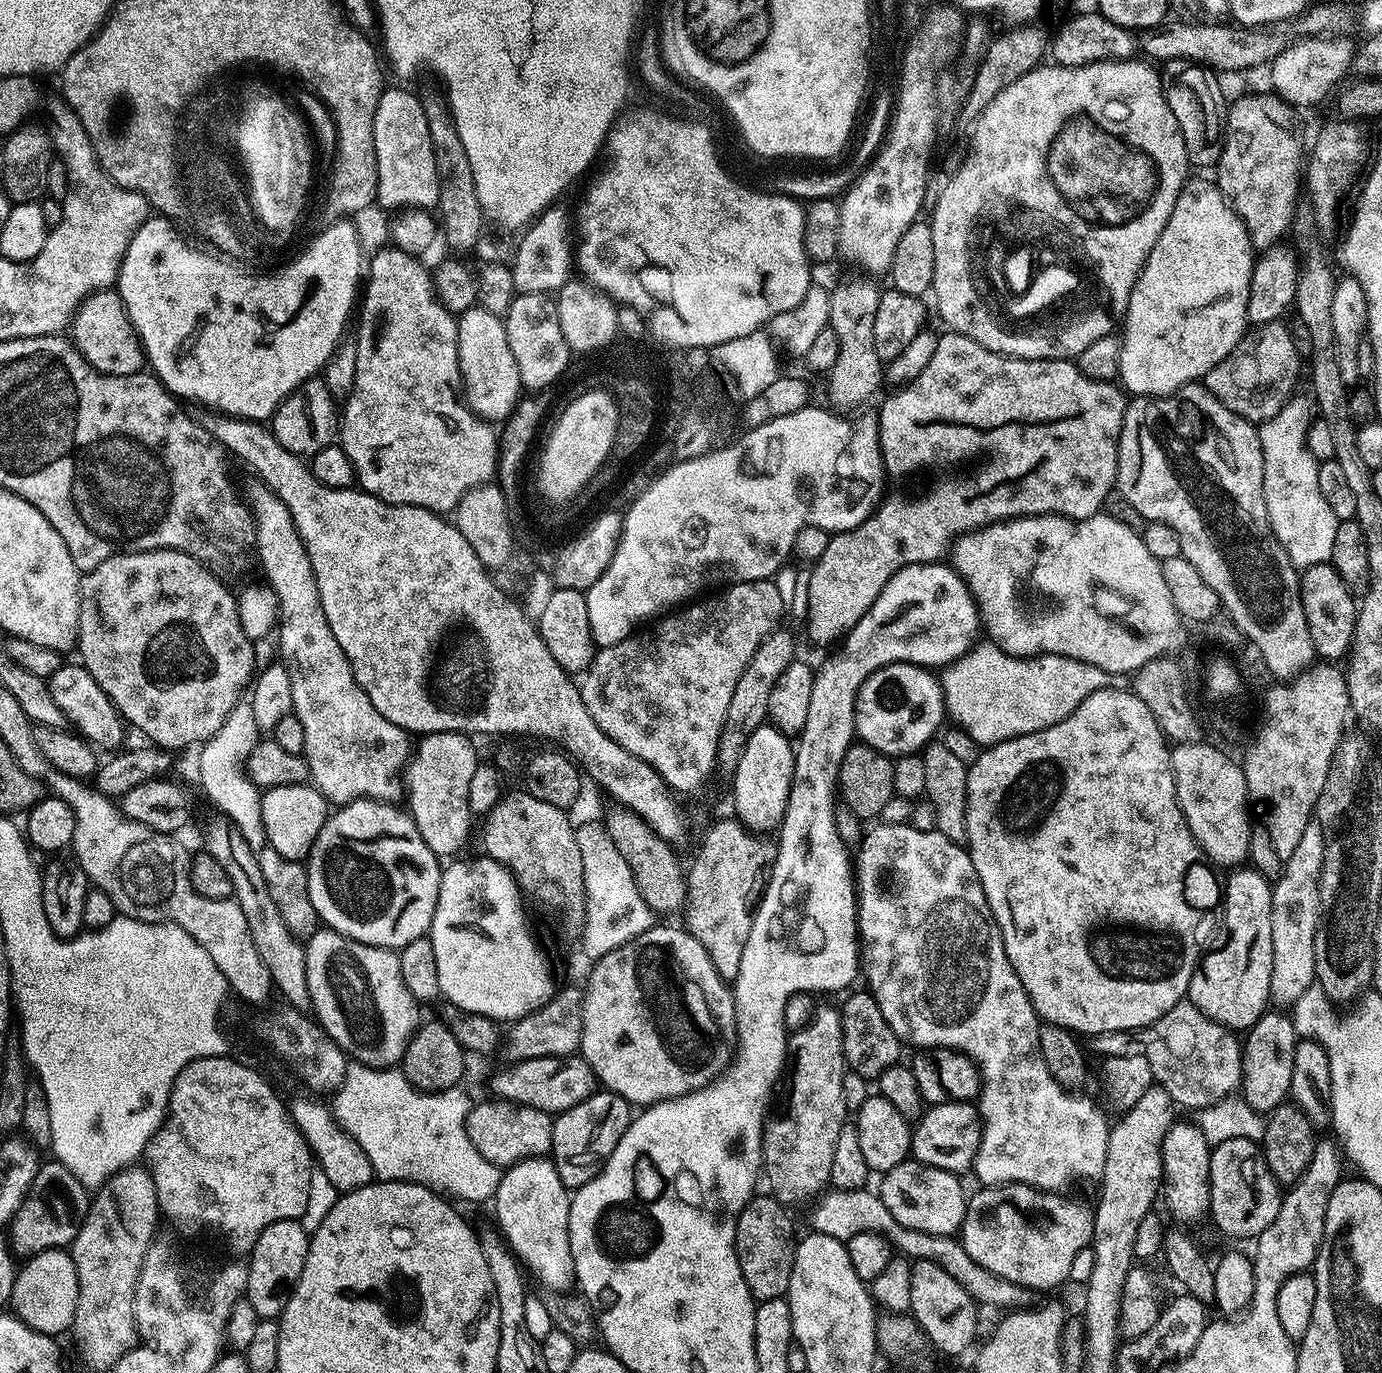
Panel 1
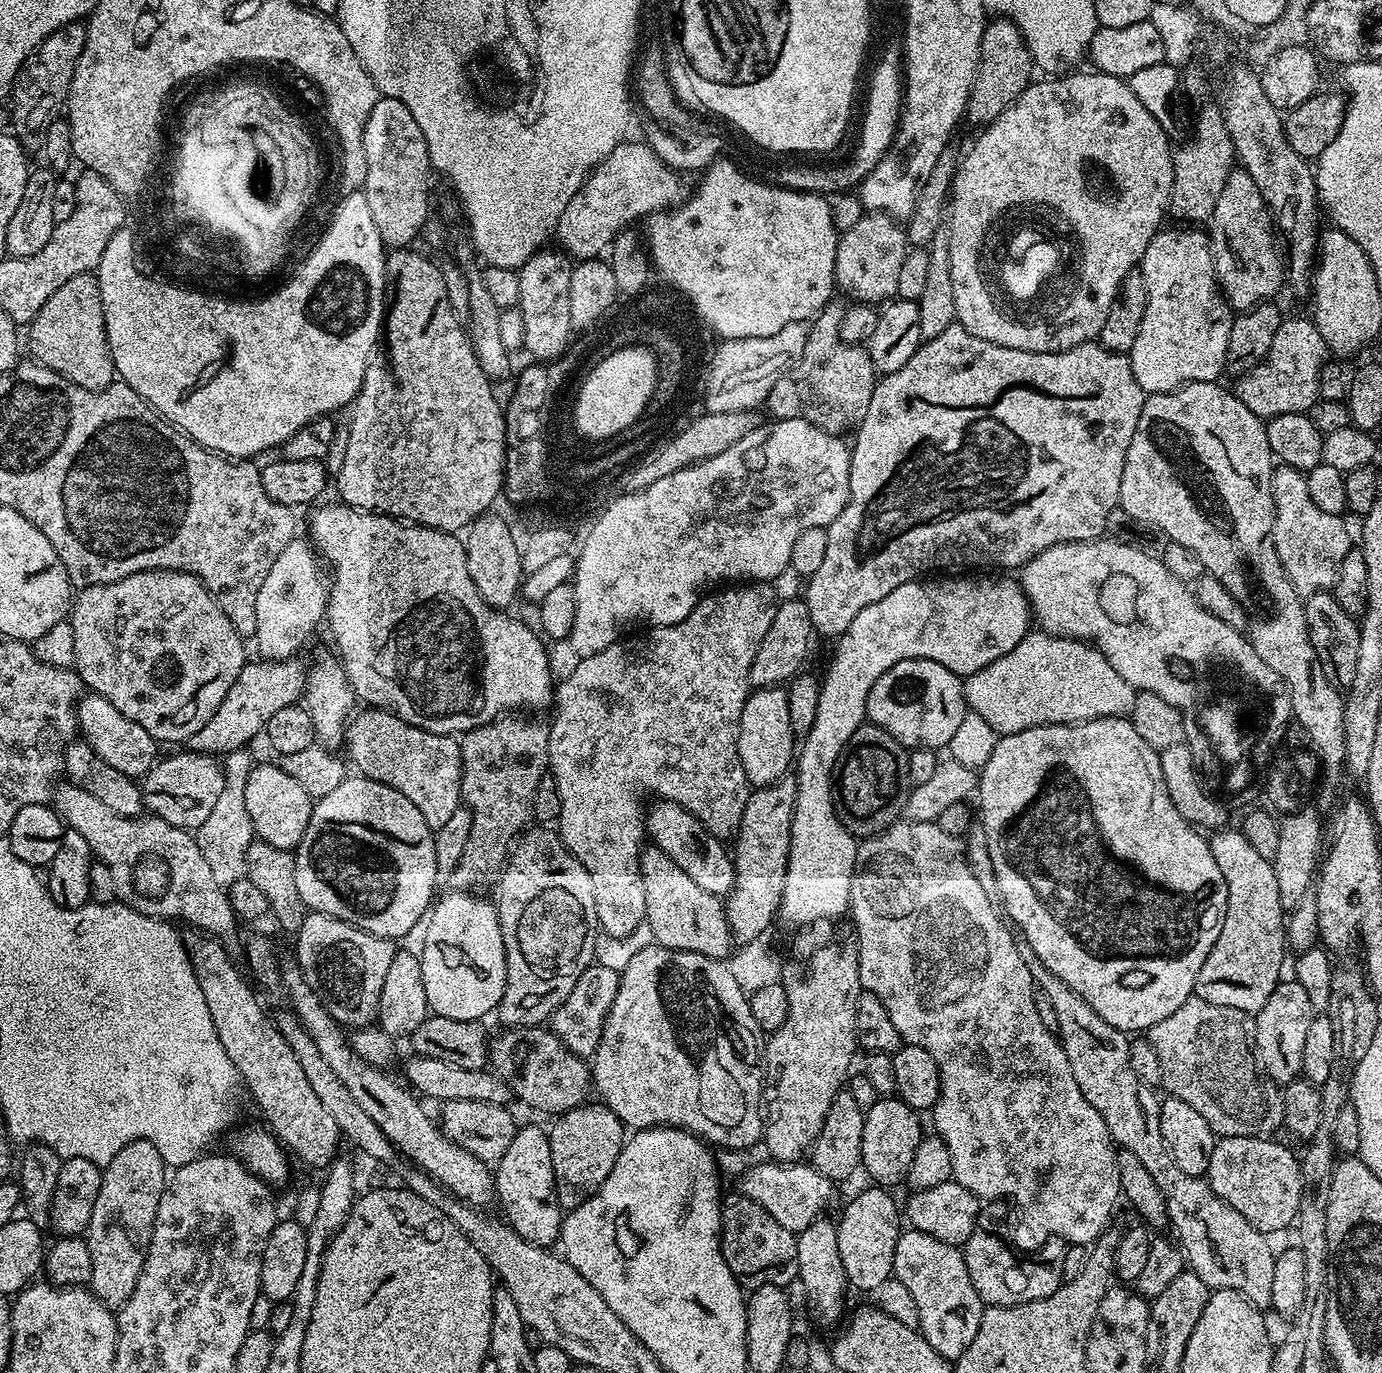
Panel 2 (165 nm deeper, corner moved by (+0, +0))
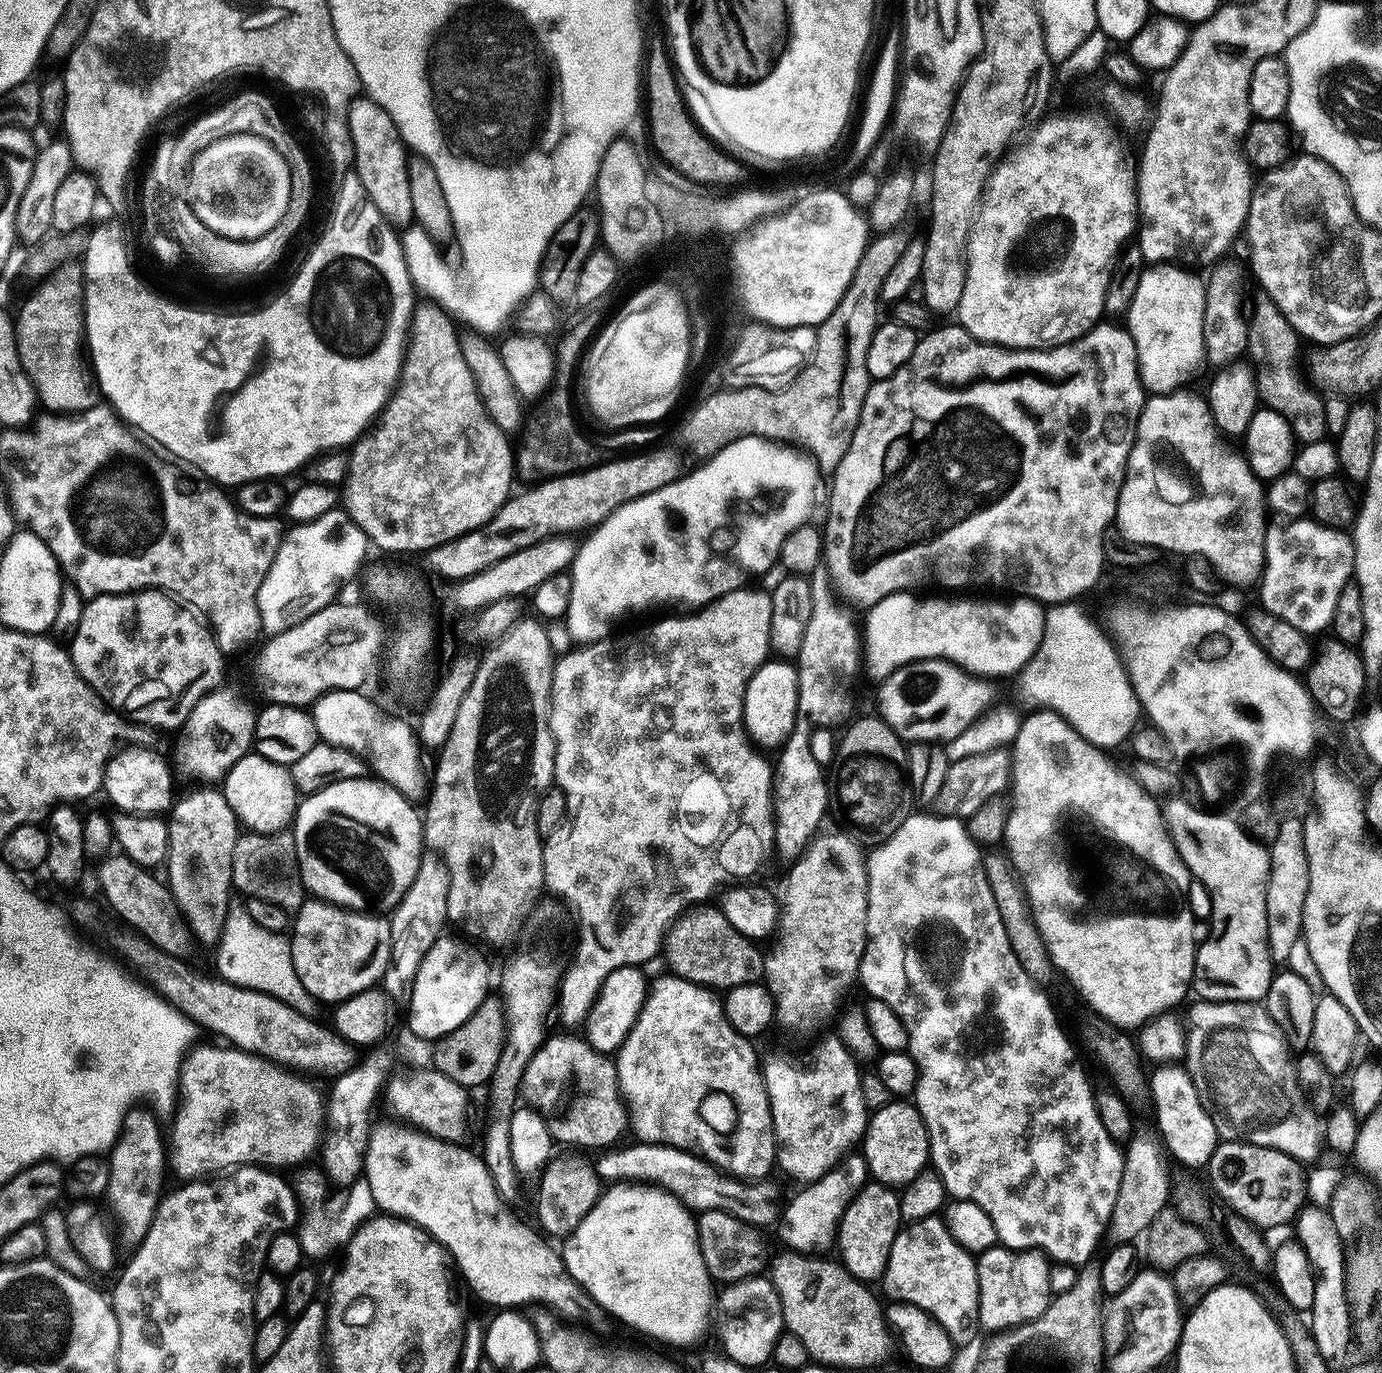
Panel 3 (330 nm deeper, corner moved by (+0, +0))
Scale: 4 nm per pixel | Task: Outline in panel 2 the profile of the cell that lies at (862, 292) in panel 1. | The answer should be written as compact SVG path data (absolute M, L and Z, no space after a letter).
M865 211L850 229L840 232L836 241L835 287L849 292L853 301L873 306L883 305L896 296L902 262L910 251L905 225L885 212Z

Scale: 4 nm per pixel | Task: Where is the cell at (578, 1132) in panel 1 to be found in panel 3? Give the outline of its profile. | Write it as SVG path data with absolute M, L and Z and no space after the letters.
M559 1156L549 1160L543 1172L539 1173L540 1194L536 1202L536 1216L540 1219L539 1227L549 1237L567 1238L578 1222L582 1222L582 1218L586 1218L586 1214L590 1214L592 1207L599 1202L602 1181L591 1159L588 1161L584 1156Z

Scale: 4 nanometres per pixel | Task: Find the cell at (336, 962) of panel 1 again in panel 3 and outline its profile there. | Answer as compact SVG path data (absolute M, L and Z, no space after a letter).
M315 898L305 899L290 924L294 970L303 986L317 1002L339 1005L367 988L379 985L390 958L390 923L383 915L353 912Z

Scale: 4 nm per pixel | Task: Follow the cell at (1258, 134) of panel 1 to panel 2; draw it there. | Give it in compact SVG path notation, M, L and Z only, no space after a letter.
M1233 170L1210 217L1212 261L1216 264L1218 287L1237 313L1249 311L1273 299L1286 280L1282 256L1272 249L1274 225L1268 206L1254 178L1243 170Z

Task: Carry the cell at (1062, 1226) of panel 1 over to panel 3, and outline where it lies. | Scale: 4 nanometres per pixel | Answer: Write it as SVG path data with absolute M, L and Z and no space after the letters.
M997 1246L979 1253L976 1260L980 1291L980 1327L995 1334L1006 1328L1038 1318L1048 1309L1053 1291L1050 1286L1050 1260L1039 1250L1017 1250Z

